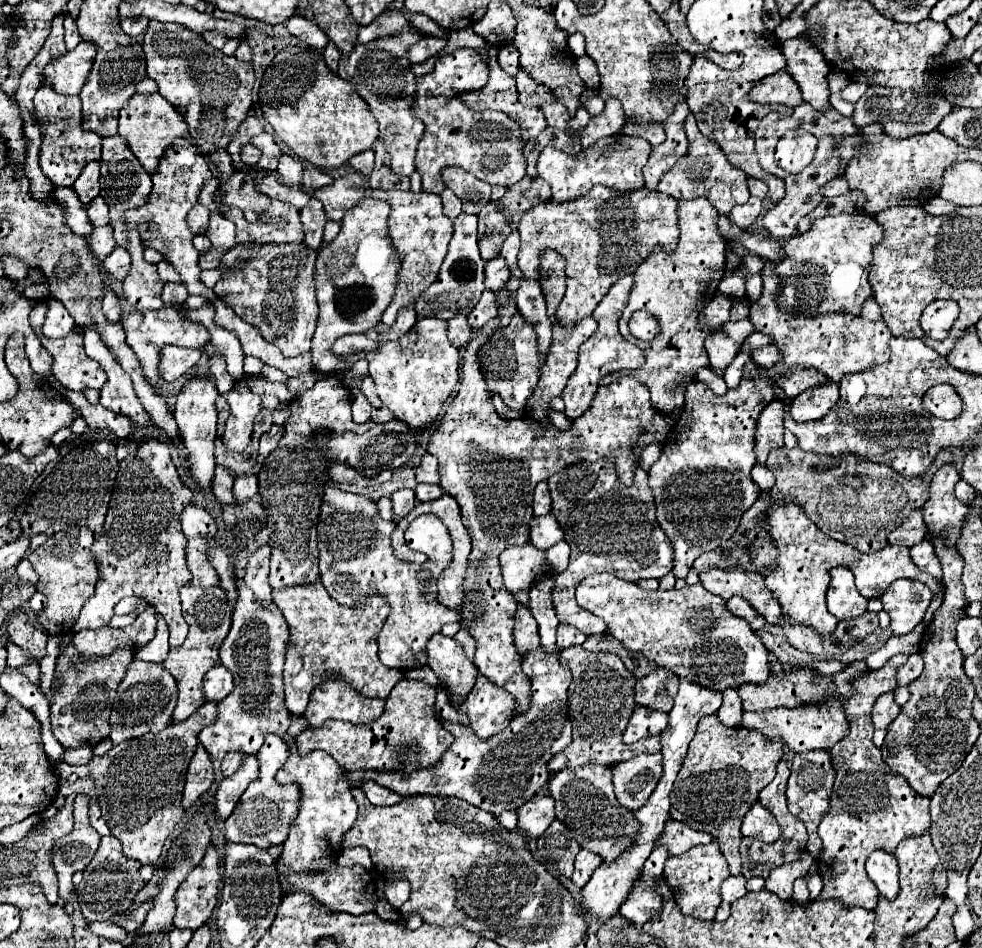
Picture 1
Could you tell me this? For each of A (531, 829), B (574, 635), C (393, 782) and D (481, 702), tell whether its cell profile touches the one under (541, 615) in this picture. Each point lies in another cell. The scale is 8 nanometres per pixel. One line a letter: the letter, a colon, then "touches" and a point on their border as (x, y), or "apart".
A: apart
B: touches (555, 637)
C: touches (547, 652)
D: apart

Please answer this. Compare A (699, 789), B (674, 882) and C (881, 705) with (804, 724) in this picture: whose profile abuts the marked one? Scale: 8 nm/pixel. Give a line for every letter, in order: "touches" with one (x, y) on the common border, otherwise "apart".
A: touches (764, 734)
B: apart
C: apart

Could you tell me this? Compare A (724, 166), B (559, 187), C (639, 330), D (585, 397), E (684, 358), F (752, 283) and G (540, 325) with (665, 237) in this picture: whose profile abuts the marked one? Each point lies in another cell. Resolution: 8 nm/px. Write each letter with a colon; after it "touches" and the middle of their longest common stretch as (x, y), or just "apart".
A: touches (667, 194)
B: touches (591, 188)
C: apart
D: touches (609, 290)
E: touches (663, 249)
F: apart
G: touches (523, 274)

